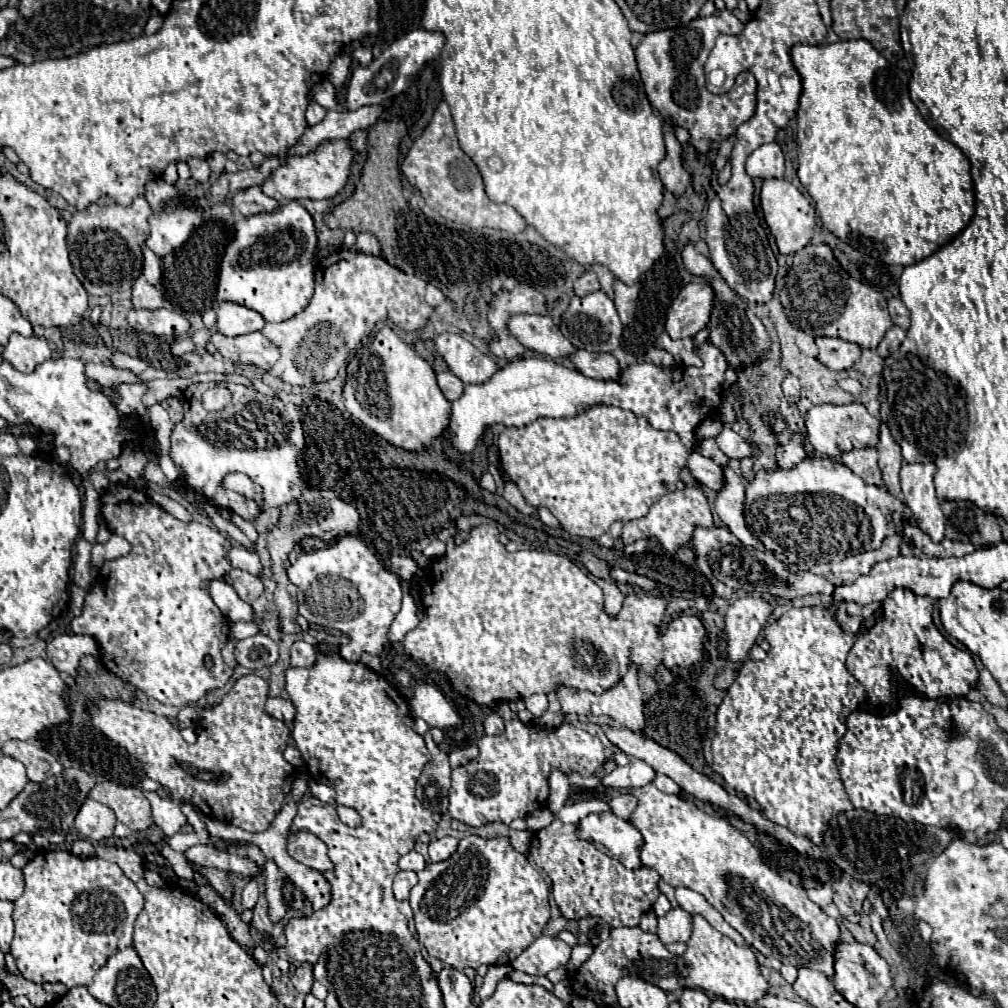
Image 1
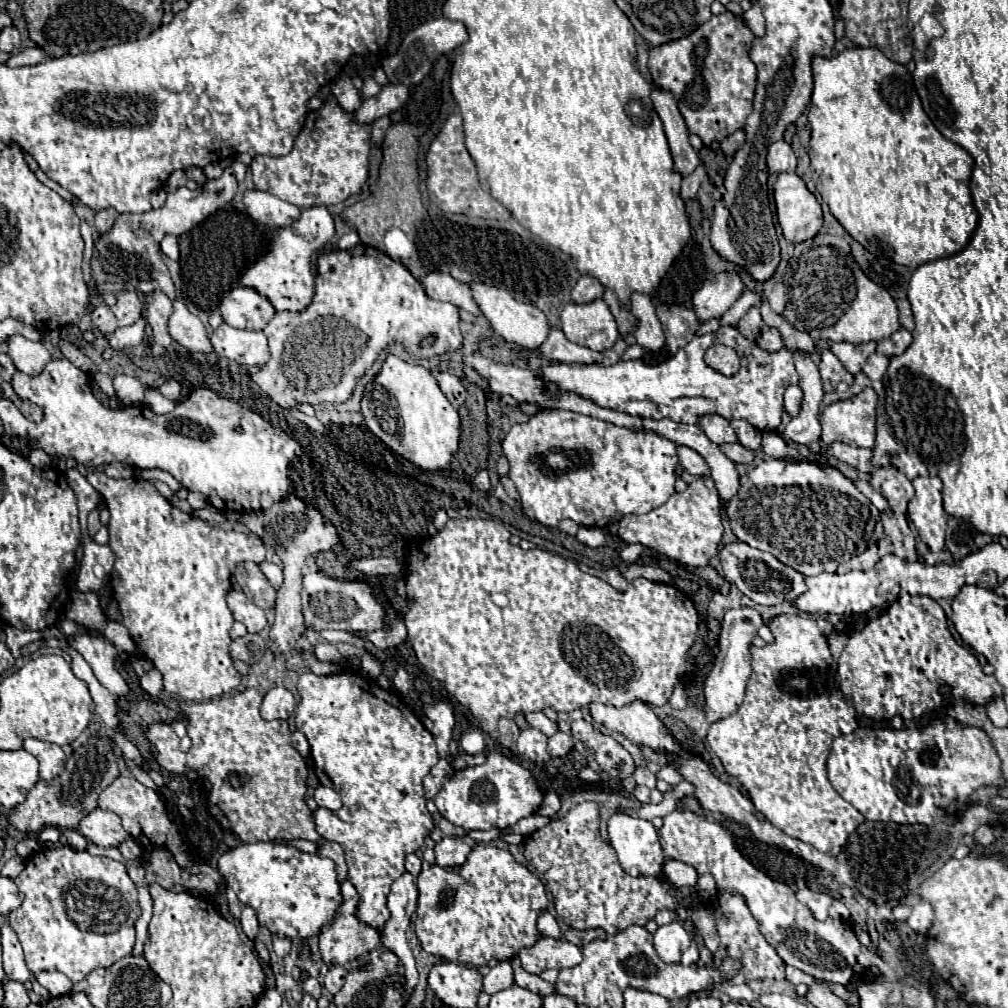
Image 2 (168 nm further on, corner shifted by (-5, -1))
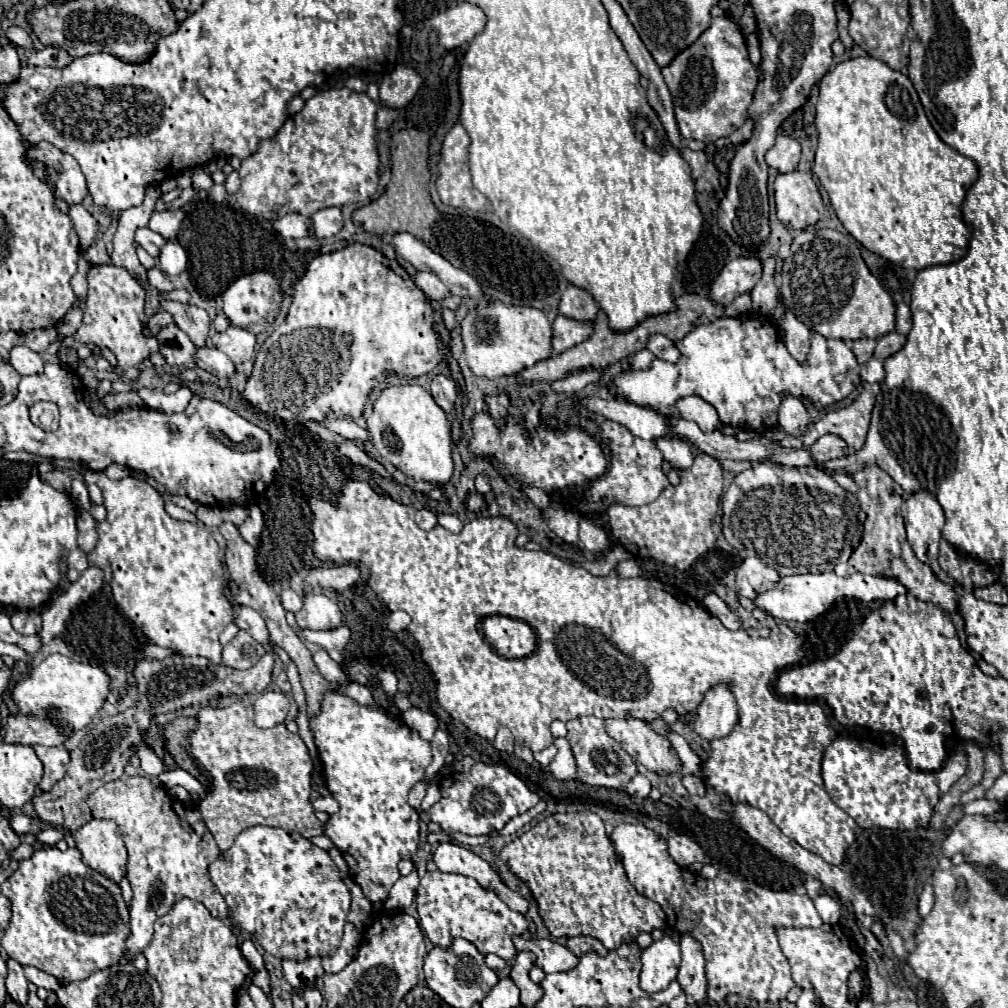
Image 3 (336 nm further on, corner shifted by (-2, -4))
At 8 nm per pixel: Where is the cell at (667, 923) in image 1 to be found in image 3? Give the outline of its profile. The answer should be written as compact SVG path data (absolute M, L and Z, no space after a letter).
M664 936L660 942L652 942L642 952L642 972L640 972L640 988L644 992L660 992L668 988L672 980L676 980L680 966L680 946Z

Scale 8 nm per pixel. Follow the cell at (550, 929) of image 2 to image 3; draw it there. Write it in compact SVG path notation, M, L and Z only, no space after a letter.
M440 842L438 848L434 850L432 860L436 862L438 870L442 872L452 872L452 874L462 874L474 878L482 888L488 888L496 892L512 910L516 912L526 912L528 902L518 896L516 892L508 890L502 878L492 870L488 862L484 862L480 856L470 852L468 848L454 844L454 842Z

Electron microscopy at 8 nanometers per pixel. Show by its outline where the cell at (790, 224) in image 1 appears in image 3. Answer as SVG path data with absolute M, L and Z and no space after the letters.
M808 172L778 174L774 180L774 198L780 222L794 230L804 230L820 220L814 204L820 202L820 190Z

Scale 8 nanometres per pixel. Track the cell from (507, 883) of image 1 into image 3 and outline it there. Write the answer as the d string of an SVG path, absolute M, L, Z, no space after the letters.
M426 872L416 888L416 906L420 916L420 928L434 946L448 948L454 938L470 940L482 954L494 952L504 960L516 956L512 936L520 936L528 930L528 920L524 914L510 910L494 892L484 890L476 880L446 874L446 872Z

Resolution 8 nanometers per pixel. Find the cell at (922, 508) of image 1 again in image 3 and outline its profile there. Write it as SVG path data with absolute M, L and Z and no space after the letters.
M922 490L912 494L900 510L904 516L906 536L916 558L924 564L934 562L938 558L938 542L942 538L940 530L946 520L942 506L934 496Z

